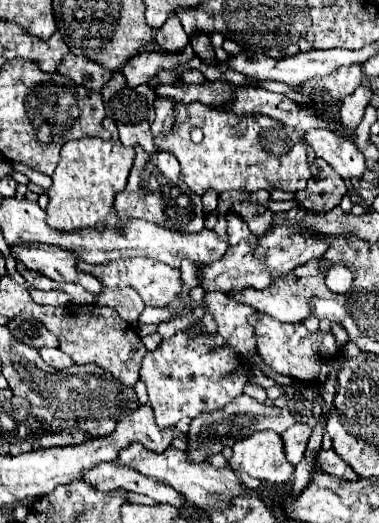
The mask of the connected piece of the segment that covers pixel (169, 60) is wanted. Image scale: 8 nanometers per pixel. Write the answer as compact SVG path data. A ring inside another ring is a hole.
M187 44L181 52L177 54L159 54L159 52L141 52L139 56L133 56L125 66L123 66L123 74L127 78L127 82L131 86L137 84L151 84L159 70L165 72L173 72L175 68L183 66L185 62L189 62L191 58L195 58L195 52L191 48L191 44Z

